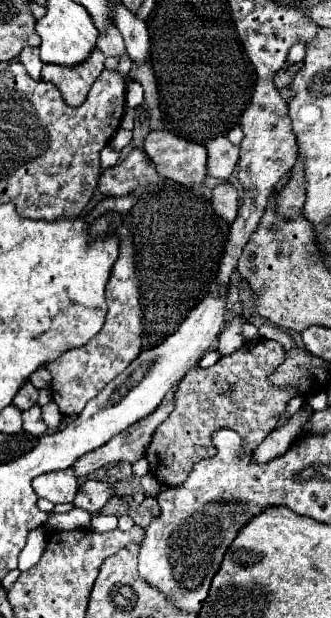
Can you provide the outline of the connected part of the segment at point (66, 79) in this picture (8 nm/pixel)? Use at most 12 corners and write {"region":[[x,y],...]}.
{"region":[[94,49],[74,67],[44,65],[42,79],[82,105],[106,57]]}

